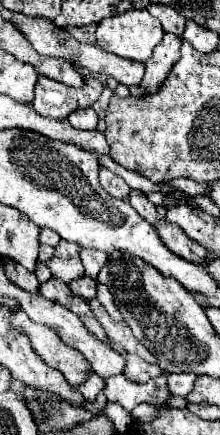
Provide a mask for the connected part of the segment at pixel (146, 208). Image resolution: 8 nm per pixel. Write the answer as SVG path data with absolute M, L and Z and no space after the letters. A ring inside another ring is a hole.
M132 191L130 193L130 205L148 221L148 223L156 223L158 221L158 211L156 211L156 205L152 205L148 199L146 199L146 195L144 193L140 193L140 191Z

